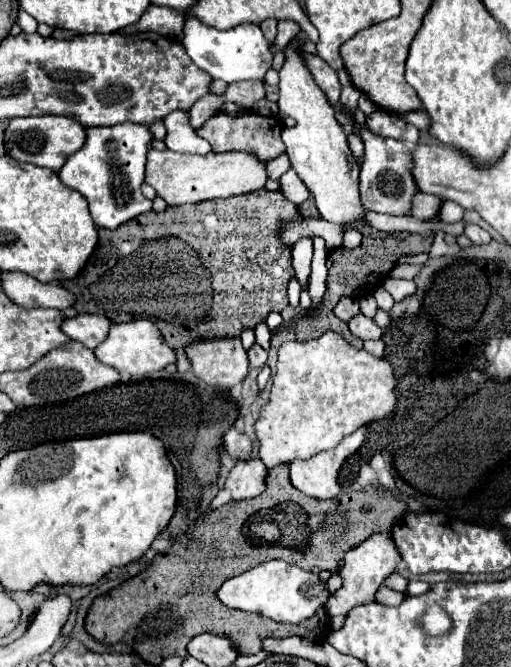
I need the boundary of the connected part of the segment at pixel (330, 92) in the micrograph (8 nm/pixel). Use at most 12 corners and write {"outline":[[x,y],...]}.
{"outline":[[302,53],[314,81],[338,105],[342,85],[338,73],[318,55]]}

